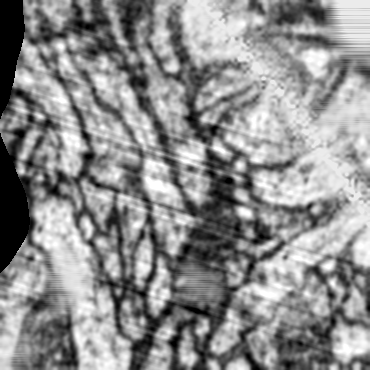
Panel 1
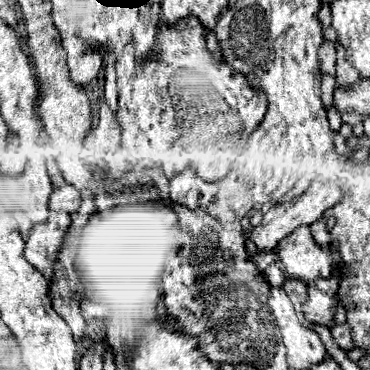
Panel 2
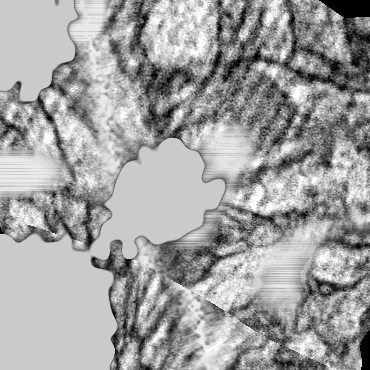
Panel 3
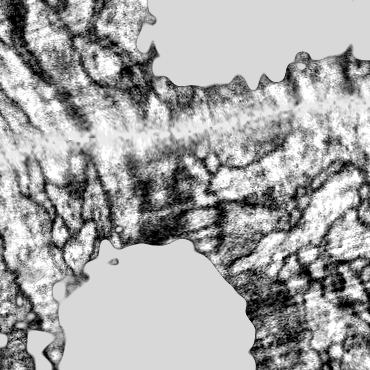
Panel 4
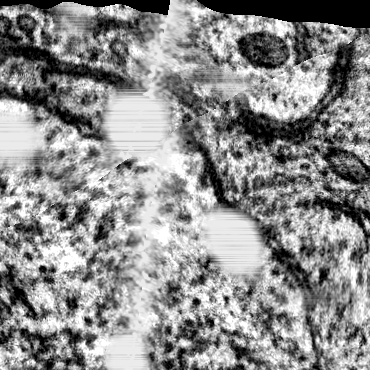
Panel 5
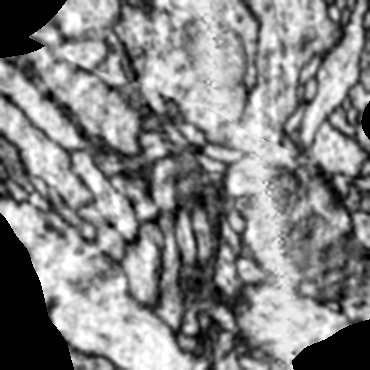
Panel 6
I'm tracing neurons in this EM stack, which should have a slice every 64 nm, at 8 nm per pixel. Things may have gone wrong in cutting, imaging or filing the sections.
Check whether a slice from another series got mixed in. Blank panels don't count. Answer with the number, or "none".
5

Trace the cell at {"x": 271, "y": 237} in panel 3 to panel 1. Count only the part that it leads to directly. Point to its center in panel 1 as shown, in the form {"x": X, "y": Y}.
{"x": 285, "y": 224}

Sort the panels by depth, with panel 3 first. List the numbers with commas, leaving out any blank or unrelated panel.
3, 1, 4, 2, 6

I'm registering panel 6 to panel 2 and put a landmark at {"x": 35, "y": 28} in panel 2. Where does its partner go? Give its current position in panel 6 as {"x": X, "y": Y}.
{"x": 47, "y": 67}

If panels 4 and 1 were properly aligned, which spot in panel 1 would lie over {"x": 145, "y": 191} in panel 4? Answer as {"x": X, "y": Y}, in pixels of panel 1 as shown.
{"x": 179, "y": 175}

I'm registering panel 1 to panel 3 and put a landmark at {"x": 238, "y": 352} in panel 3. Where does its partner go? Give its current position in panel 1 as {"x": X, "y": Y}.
{"x": 246, "y": 335}

